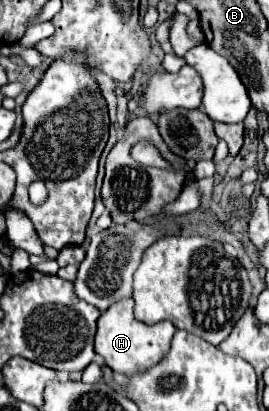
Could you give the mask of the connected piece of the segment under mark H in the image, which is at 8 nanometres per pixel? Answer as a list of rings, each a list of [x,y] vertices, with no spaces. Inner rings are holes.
[[[123,299],[111,305],[97,321],[95,335],[95,353],[103,357],[105,365],[115,373],[137,375],[153,365],[157,365],[169,351],[171,339],[175,333],[175,325],[171,321],[159,321],[157,325],[145,325],[133,317],[133,299]]]

